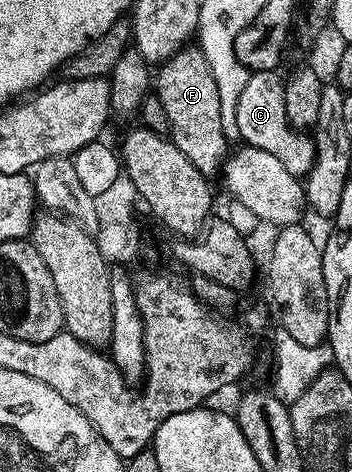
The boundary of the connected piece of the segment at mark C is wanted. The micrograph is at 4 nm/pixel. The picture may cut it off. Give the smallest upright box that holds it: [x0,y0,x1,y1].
[236,70,314,177]

